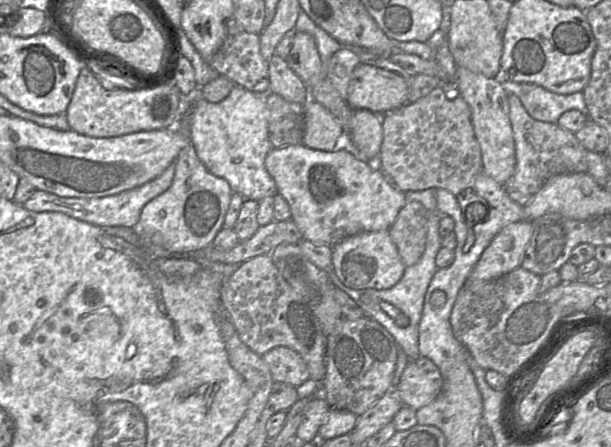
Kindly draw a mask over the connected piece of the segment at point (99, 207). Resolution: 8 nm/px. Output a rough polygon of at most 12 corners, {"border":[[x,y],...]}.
{"border":[[175,162],[140,187],[102,198],[36,189],[22,206],[99,228],[136,228],[170,187]]}

